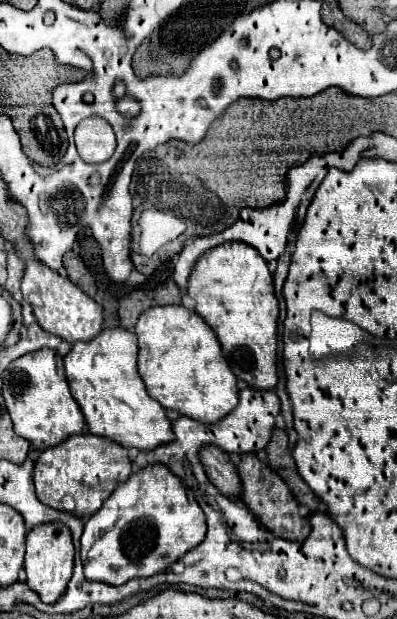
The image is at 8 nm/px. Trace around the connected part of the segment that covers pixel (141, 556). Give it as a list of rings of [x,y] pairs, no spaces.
[[[151,465],[149,469],[133,473],[129,481],[121,483],[109,495],[109,499],[103,503],[97,515],[87,519],[81,537],[81,561],[85,569],[85,579],[107,585],[125,585],[135,577],[151,577],[163,573],[187,551],[195,549],[205,539],[205,533],[207,533],[205,515],[197,501],[187,497],[187,489],[181,483],[181,479],[169,473],[169,469],[165,469],[163,465]]]

